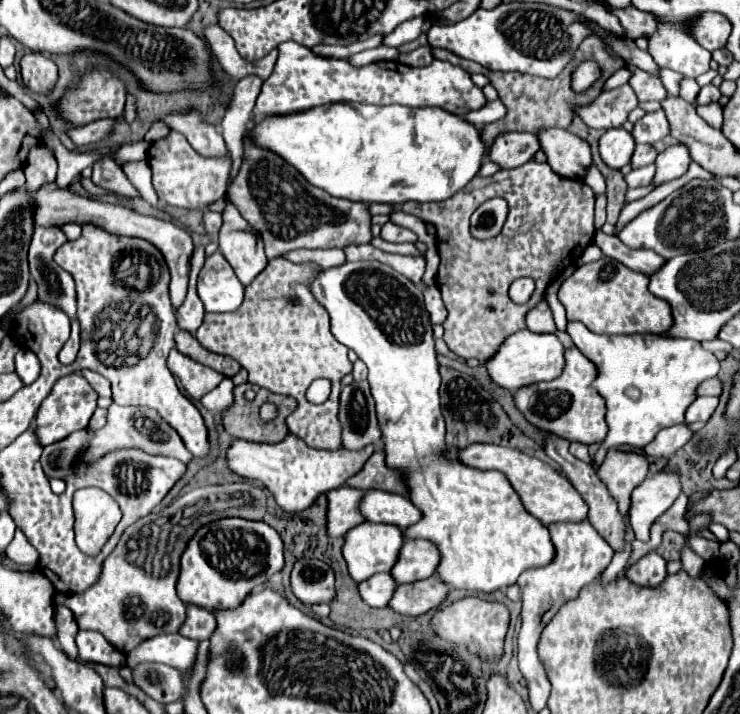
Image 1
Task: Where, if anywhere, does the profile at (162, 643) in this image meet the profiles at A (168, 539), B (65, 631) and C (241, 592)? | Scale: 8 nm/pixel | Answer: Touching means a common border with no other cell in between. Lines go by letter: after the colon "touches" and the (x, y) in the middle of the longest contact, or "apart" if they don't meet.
A: touches (150, 637)
B: apart
C: apart

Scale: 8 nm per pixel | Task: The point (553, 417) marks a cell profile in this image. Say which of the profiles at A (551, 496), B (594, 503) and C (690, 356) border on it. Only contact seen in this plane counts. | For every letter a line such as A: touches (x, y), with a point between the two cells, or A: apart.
A: apart
B: touches (559, 437)
C: touches (595, 389)

